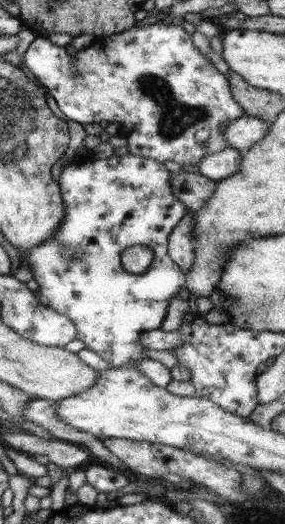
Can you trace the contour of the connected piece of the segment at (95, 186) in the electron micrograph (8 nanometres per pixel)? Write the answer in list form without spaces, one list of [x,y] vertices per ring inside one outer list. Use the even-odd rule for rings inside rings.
[[[129,153],[126,156],[116,156],[115,154],[107,158],[97,158],[92,155],[78,156],[72,164],[66,164],[60,174],[60,180],[57,184],[61,188],[61,197],[64,201],[65,211],[61,225],[55,230],[54,236],[51,239],[46,239],[46,242],[39,244],[38,246],[30,247],[25,253],[19,254],[19,259],[25,262],[29,266],[29,269],[34,275],[34,280],[38,284],[36,293],[39,298],[44,298],[46,306],[56,310],[62,316],[70,318],[70,321],[78,329],[78,340],[81,340],[86,344],[86,348],[96,352],[103,360],[107,363],[112,364],[114,368],[120,367],[134,367],[137,362],[147,358],[143,355],[144,347],[140,345],[140,336],[144,336],[145,332],[149,330],[156,330],[162,328],[162,322],[166,317],[170,300],[179,294],[180,289],[185,286],[185,275],[184,272],[172,261],[172,258],[168,255],[167,244],[168,236],[172,229],[182,220],[183,216],[190,210],[183,202],[180,202],[176,196],[174,196],[170,179],[171,173],[166,167],[156,160],[150,158],[144,158],[142,156],[133,156]],[[137,244],[143,244],[152,249],[154,253],[154,260],[149,266],[145,277],[140,277],[136,274],[130,274],[121,263],[121,254]]]

